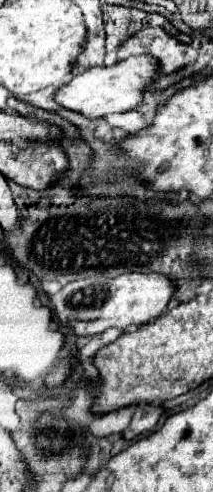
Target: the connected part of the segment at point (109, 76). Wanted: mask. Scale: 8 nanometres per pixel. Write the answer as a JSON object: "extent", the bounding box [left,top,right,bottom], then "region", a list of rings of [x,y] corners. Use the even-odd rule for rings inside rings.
{"extent":[55,55,157,119],"region":[[[151,55],[127,57],[111,67],[91,67],[81,75],[75,75],[65,87],[55,93],[55,101],[75,113],[85,115],[87,119],[101,119],[109,113],[125,113],[135,109],[143,101],[147,85],[157,77],[157,63]]]}

